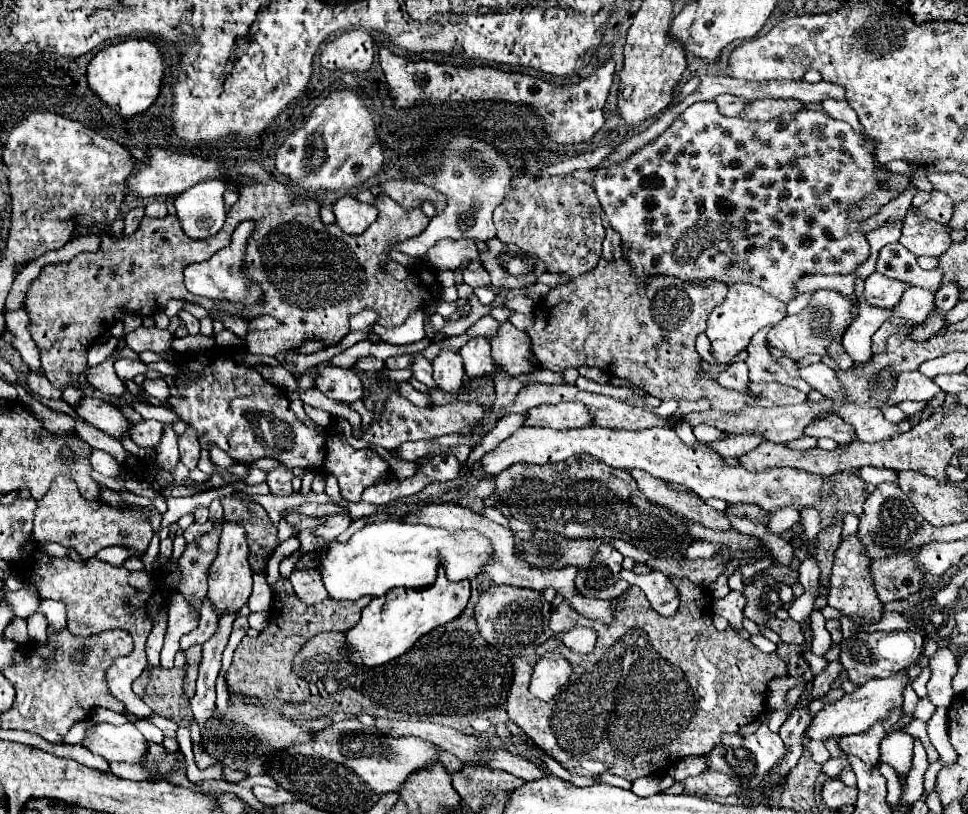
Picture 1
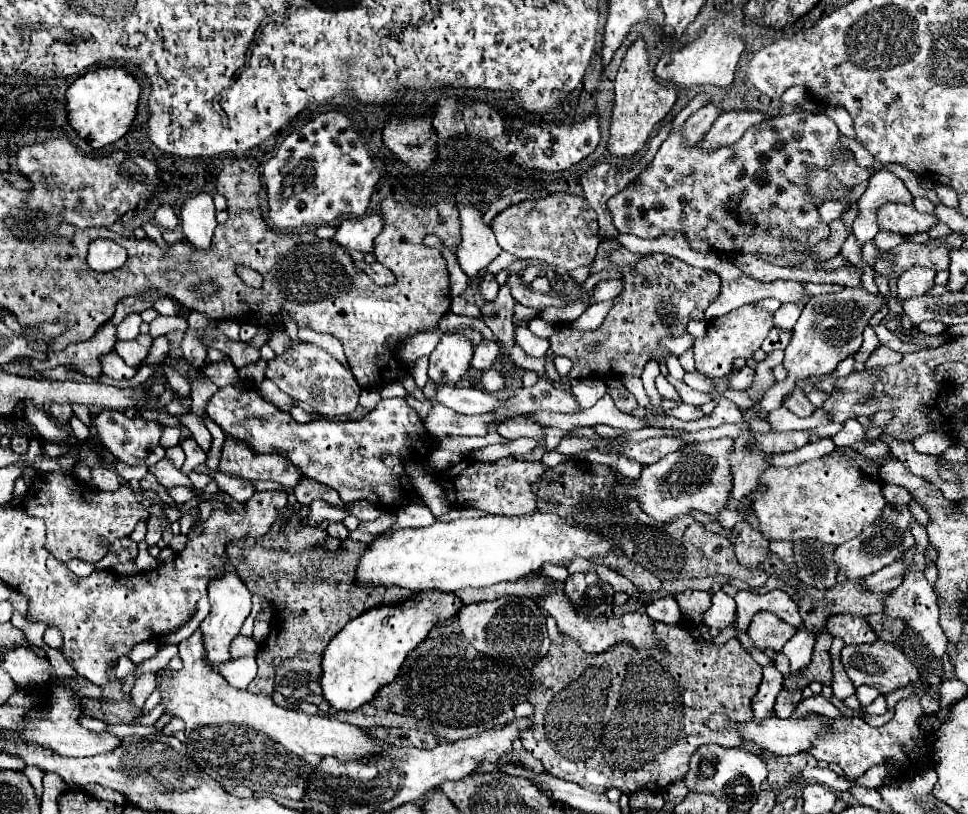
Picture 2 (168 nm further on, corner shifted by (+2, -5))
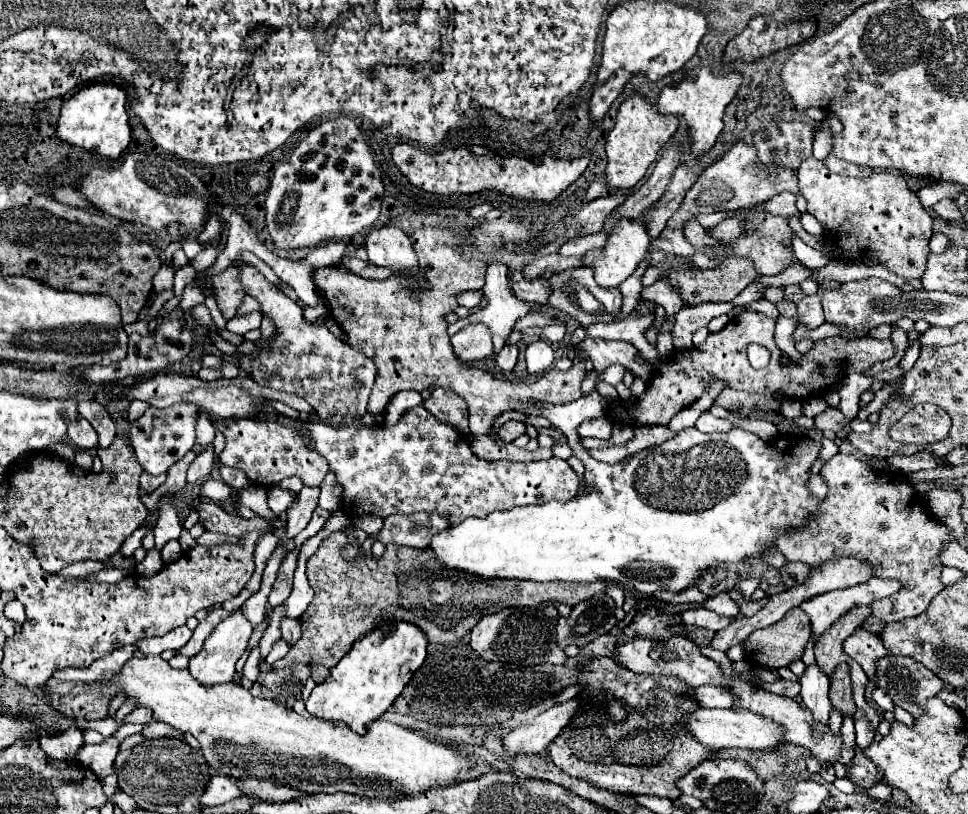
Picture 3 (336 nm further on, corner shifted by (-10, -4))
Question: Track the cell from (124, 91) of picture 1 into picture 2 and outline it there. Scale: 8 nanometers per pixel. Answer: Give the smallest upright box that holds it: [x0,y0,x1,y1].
[65,67,141,149]

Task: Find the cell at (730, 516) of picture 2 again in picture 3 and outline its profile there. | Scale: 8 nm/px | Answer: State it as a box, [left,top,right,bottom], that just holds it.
[807,474,827,498]

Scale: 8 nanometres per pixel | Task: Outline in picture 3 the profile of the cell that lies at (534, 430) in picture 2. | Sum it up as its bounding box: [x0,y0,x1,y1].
[497,420,525,442]

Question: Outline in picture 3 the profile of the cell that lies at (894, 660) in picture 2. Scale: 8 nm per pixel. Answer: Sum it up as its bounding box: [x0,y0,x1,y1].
[867,654,943,716]

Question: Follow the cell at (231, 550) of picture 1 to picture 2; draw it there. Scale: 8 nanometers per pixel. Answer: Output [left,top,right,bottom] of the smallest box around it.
[199,563,251,669]

